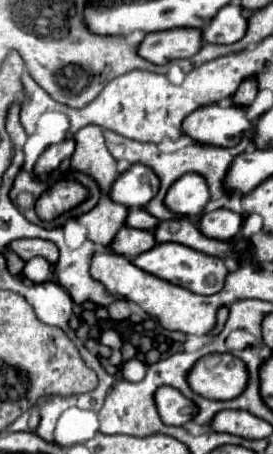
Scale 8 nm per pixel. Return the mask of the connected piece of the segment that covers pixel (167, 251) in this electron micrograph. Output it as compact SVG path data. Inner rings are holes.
M176 242L156 244L148 252L142 252L140 256L136 256L132 260L132 264L138 266L140 270L148 272L148 274L154 274L154 276L158 276L162 280L168 280L172 284L188 288L188 290L192 290L196 294L216 294L216 292L220 292L220 288L224 284L224 278L228 274L222 258L210 256L210 254L202 254L202 252L198 252L198 250L190 248L190 246L182 246L182 244L176 244ZM208 276L214 276L216 284L206 284Z

